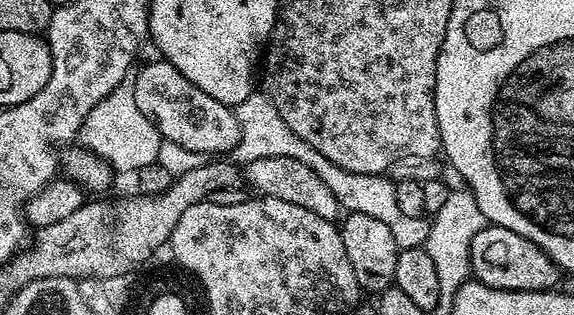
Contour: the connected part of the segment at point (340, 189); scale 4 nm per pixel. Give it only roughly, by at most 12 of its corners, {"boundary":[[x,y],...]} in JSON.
{"boundary":[[289,139],[289,157],[313,167],[347,213],[385,223],[399,250],[426,246],[431,226],[397,207],[395,181],[345,171]]}

